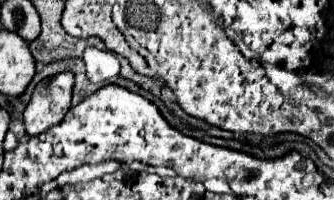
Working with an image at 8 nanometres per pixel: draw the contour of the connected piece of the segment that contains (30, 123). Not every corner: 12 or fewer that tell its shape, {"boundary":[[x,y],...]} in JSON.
{"boundary":[[74,74],[42,80],[26,110],[24,128],[38,136],[70,110]]}

